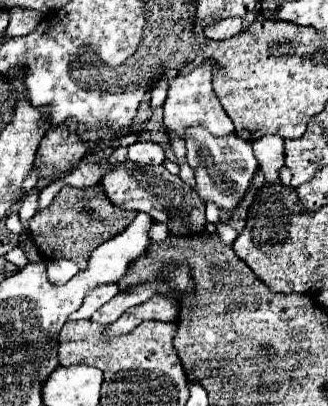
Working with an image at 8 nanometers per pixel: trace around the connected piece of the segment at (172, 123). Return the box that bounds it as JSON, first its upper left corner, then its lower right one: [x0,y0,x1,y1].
[162,64,234,138]

